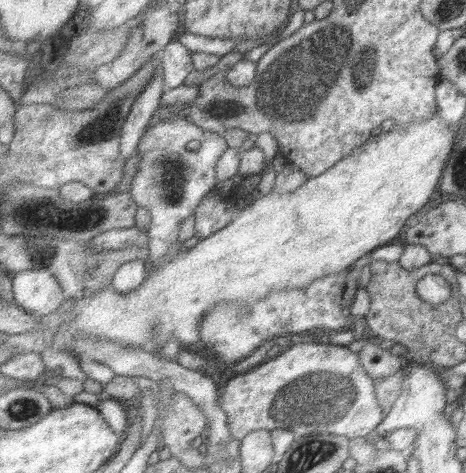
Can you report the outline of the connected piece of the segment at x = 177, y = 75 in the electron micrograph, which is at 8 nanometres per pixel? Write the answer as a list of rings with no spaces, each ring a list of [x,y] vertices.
[[[171,42],[161,54],[161,70],[165,76],[165,84],[175,90],[185,84],[185,78],[195,72],[193,68],[193,50],[189,50],[183,42]]]

